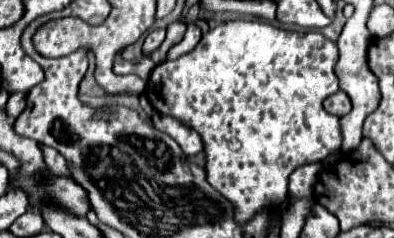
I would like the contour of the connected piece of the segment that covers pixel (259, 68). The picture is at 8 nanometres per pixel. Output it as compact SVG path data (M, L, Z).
M229 20L225 24L215 26L213 30L209 30L207 34L203 34L201 42L197 44L195 50L191 50L189 54L179 56L177 60L165 60L163 64L155 66L149 82L147 82L147 98L153 104L153 108L161 114L169 114L177 120L181 120L183 124L195 128L205 144L205 154L207 154L207 182L219 190L223 196L227 196L227 200L233 202L235 206L235 218L241 222L247 222L255 212L259 212L263 206L267 204L275 204L275 202L283 202L287 196L287 184L289 184L289 176L295 168L303 166L303 164L311 164L311 162L321 162L327 154L335 152L341 148L341 128L339 128L339 118L331 116L325 112L323 108L323 100L331 94L335 94L339 90L337 84L337 76L333 72L335 64L337 64L337 44L327 40L320 32L307 32L307 34L297 34L294 31L282 30L276 28L267 22L253 22L253 20Z

